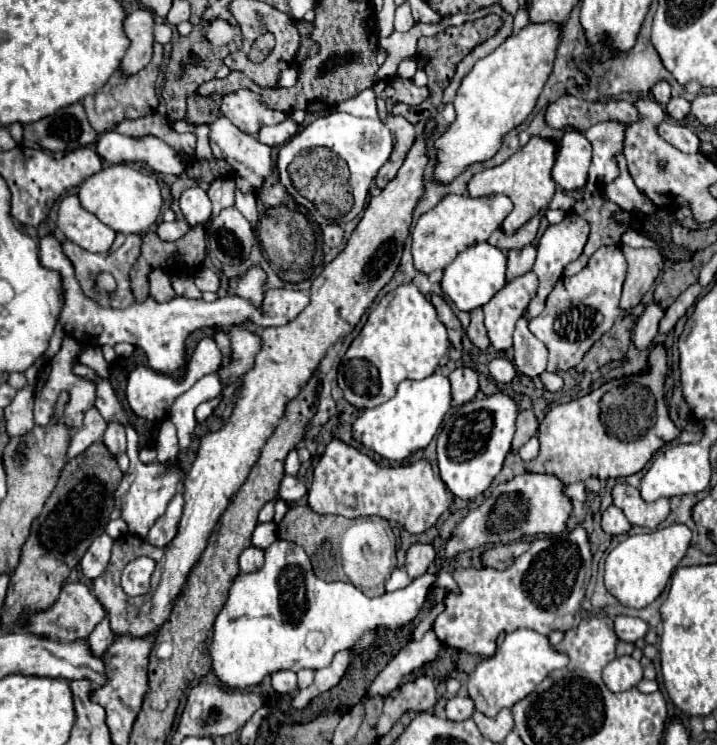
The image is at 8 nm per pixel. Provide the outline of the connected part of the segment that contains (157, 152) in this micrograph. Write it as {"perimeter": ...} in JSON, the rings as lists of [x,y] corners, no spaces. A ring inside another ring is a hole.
{"perimeter":[[[103,132],[97,140],[97,154],[111,162],[145,162],[151,170],[161,174],[181,176],[185,172],[185,164],[179,152],[175,152],[169,144],[155,136],[129,138],[119,132]]]}

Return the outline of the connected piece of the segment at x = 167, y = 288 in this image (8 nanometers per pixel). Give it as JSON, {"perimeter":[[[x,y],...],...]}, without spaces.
{"perimeter":[[[163,270],[151,272],[149,282],[151,282],[151,298],[155,298],[159,302],[169,302],[171,298],[175,298],[175,290],[171,286],[167,272],[163,272]]]}

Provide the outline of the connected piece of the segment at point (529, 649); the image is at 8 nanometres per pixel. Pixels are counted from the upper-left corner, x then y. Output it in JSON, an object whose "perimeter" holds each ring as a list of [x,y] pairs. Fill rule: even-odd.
{"perimeter":[[[515,630],[505,636],[503,644],[489,658],[483,658],[475,672],[469,676],[469,698],[475,702],[475,710],[485,716],[495,716],[503,708],[511,708],[515,702],[529,696],[537,684],[541,684],[553,670],[565,668],[567,656],[553,650],[547,636],[535,630]]]}

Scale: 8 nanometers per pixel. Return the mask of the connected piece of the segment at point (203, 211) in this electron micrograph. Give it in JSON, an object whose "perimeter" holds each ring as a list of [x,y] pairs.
{"perimeter":[[[199,186],[187,188],[179,198],[179,206],[181,206],[185,220],[191,226],[203,224],[203,220],[207,220],[211,216],[211,200],[209,200],[207,192]]]}

